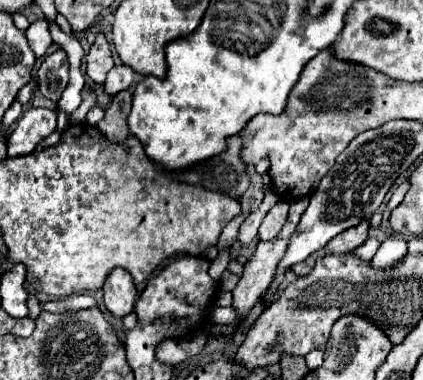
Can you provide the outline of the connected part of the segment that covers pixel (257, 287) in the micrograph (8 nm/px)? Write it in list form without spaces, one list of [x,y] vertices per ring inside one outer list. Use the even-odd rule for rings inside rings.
[[[302,197],[302,199],[292,202],[288,213],[288,221],[286,221],[284,229],[278,233],[278,237],[272,239],[272,241],[266,241],[266,243],[260,241],[256,253],[254,253],[252,259],[244,265],[244,275],[240,277],[240,283],[236,285],[236,289],[232,291],[232,295],[234,295],[234,303],[232,303],[232,307],[242,315],[242,319],[244,319],[244,317],[248,315],[248,311],[256,305],[256,301],[262,297],[262,293],[270,287],[270,283],[272,283],[272,275],[276,273],[276,267],[278,267],[280,259],[284,257],[284,251],[288,249],[288,239],[292,237],[292,231],[296,231],[296,223],[300,221],[308,204],[309,197]]]

